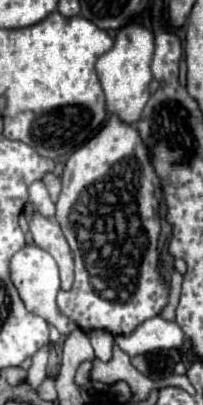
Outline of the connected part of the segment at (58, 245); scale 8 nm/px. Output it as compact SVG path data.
M34 214L30 220L30 232L34 236L34 242L38 248L46 250L52 254L60 268L60 280L62 280L62 290L70 290L74 282L74 262L72 262L72 252L70 246L60 230L60 226L48 218L42 218L40 214Z

